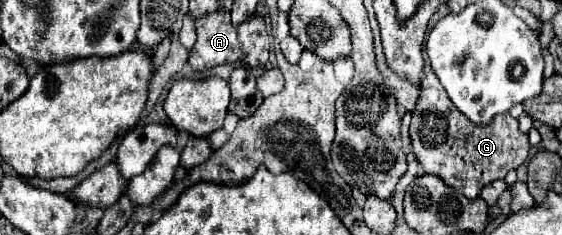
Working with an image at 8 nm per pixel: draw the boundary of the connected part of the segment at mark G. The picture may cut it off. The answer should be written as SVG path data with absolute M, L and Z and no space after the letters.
M429 73L421 81L421 97L409 125L411 143L417 159L427 173L439 175L449 187L459 189L469 199L477 199L481 189L495 179L503 179L511 169L517 169L529 157L527 133L519 131L517 119L509 113L497 115L487 127L477 127L453 107L439 79Z

